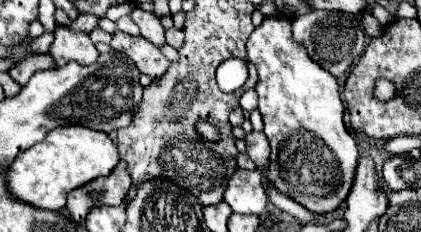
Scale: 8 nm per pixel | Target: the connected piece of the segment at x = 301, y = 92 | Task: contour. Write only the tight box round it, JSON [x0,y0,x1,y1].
[246,18,358,214]

